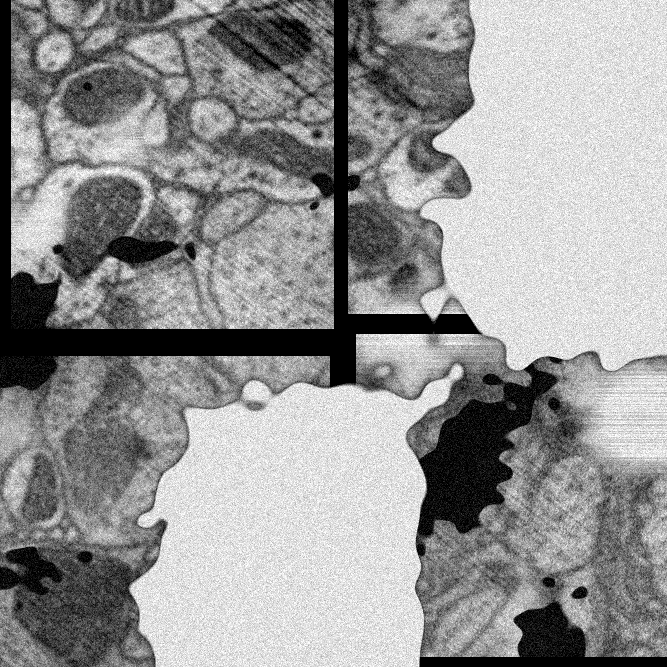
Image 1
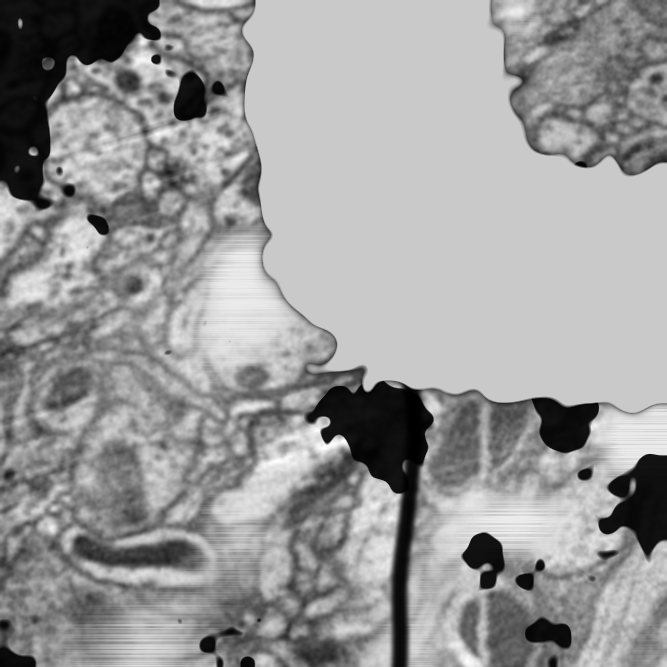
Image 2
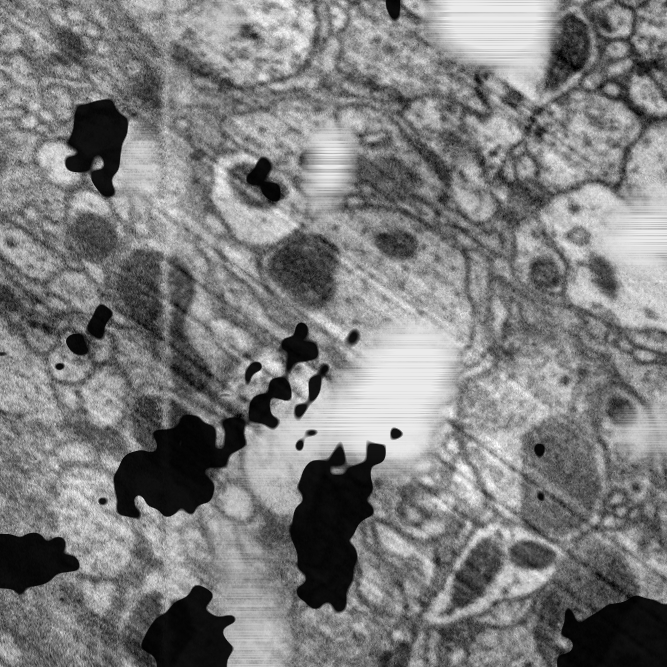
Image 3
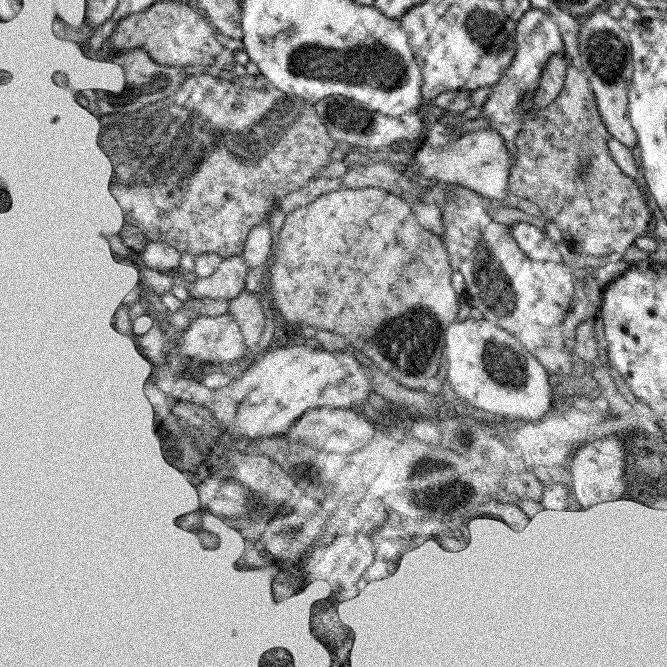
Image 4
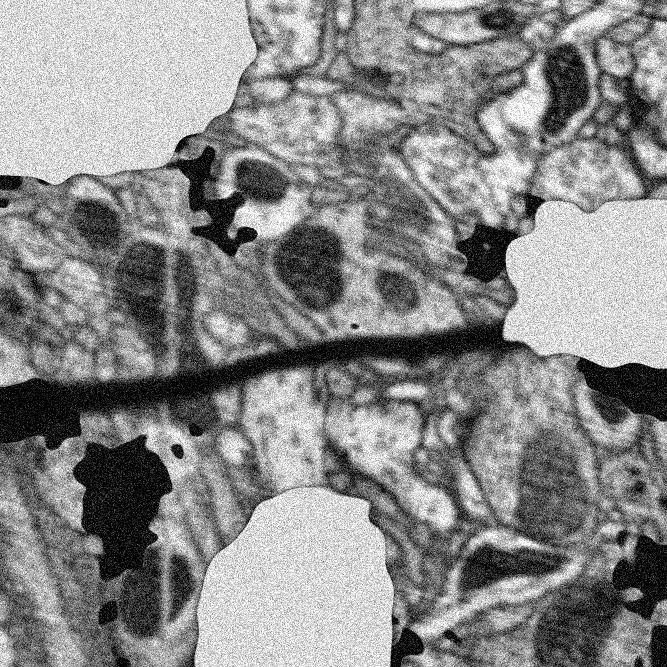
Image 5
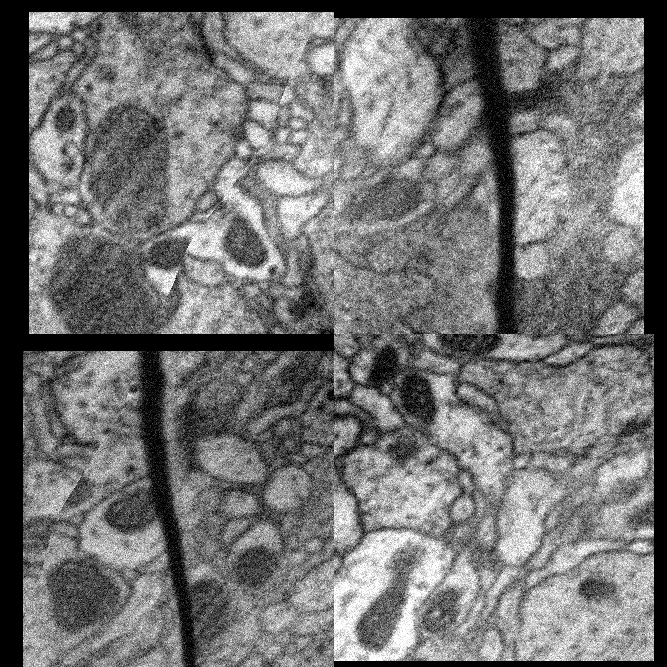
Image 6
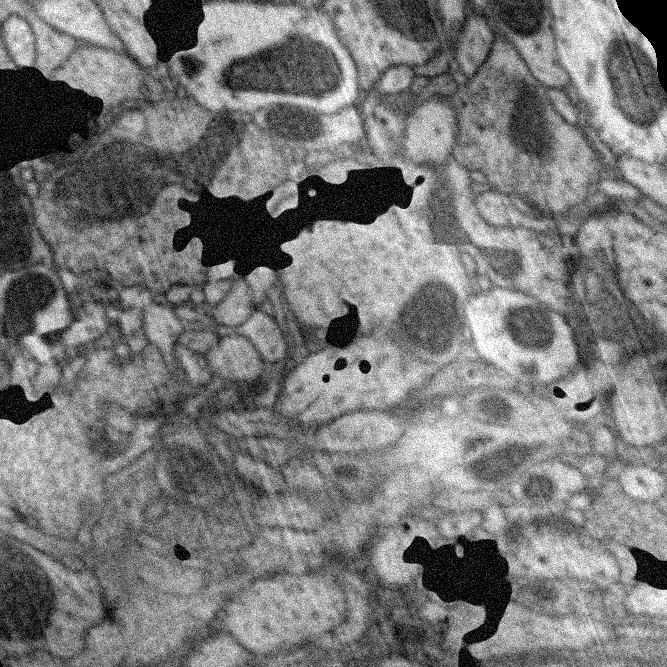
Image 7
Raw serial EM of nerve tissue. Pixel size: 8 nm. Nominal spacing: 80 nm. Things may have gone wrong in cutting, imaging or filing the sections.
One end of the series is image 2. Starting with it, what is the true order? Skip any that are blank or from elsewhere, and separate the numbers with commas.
2, 5, 3, 6, 4, 7, 1

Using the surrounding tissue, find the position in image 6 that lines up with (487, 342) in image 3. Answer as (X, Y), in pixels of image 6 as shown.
(204, 40)

